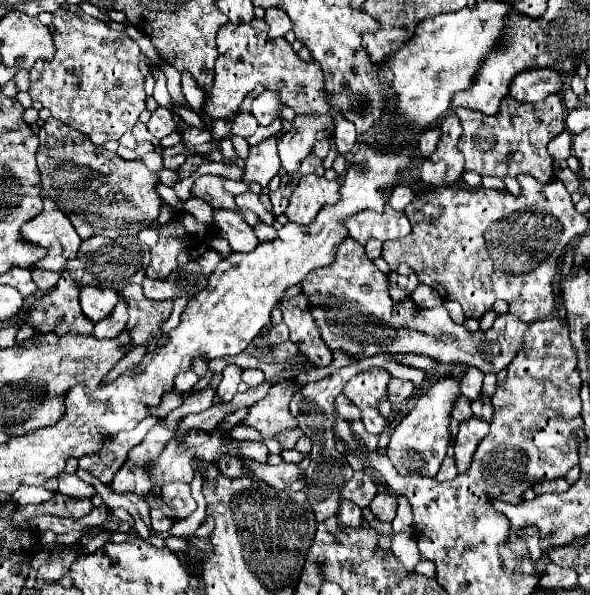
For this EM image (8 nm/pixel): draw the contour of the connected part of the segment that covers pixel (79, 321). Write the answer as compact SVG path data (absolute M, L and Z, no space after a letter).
M63 273L57 287L43 295L37 303L39 311L39 331L45 333L45 329L55 331L57 335L77 331L89 335L93 331L93 323L85 319L81 307L79 307L79 285Z

